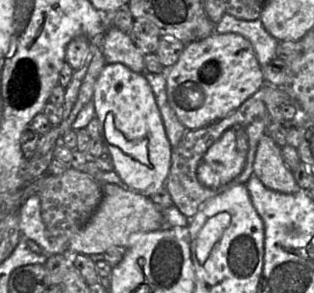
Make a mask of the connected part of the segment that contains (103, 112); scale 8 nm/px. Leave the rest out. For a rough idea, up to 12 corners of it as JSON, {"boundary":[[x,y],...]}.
{"boundary":[[106,64],[92,101],[114,171],[165,187],[171,145],[143,73]]}

